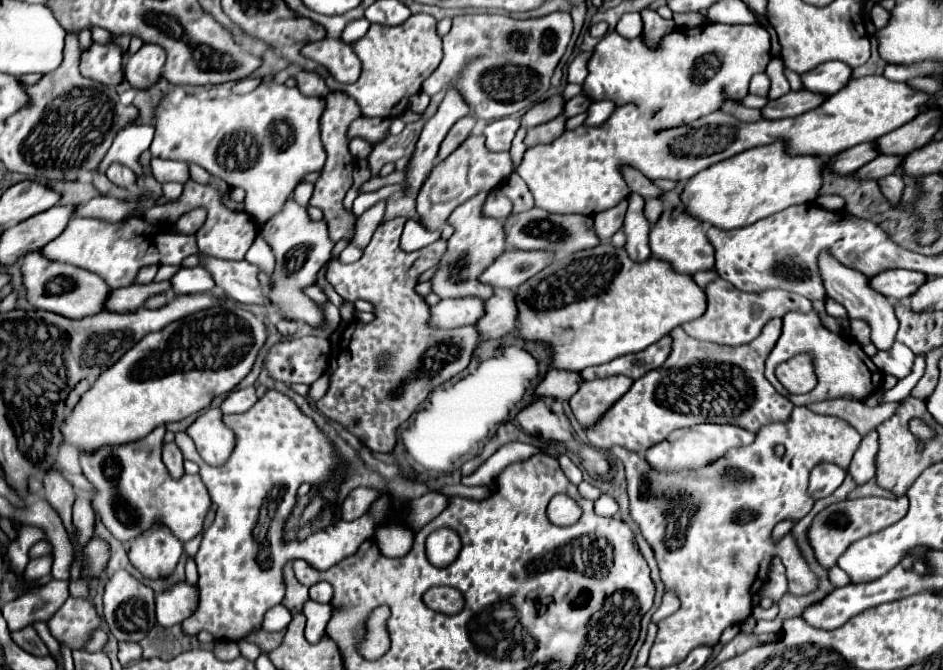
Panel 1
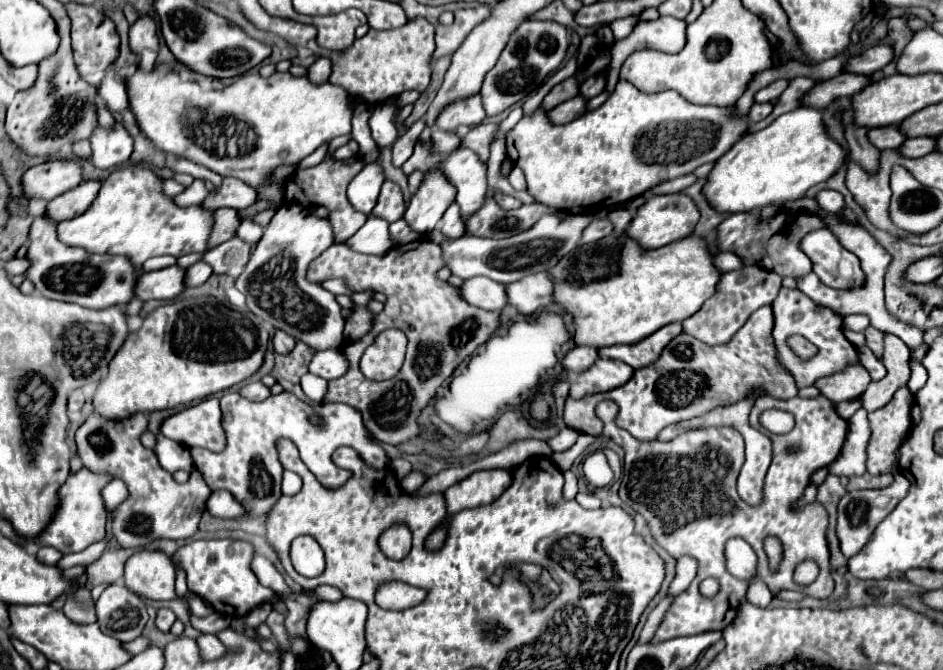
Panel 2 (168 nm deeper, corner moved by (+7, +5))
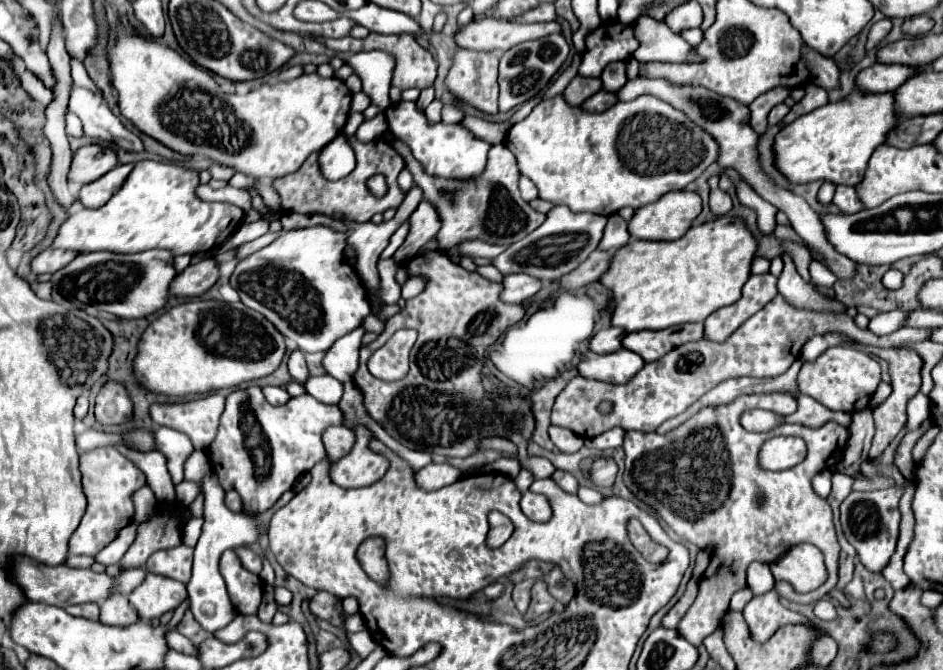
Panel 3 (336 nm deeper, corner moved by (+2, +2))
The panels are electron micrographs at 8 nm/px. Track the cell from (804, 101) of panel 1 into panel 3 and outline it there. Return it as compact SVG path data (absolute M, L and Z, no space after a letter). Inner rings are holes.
M875 63L857 75L855 87L861 93L889 93L889 91L895 91L901 83L905 83L913 75L915 75L915 69L907 65Z

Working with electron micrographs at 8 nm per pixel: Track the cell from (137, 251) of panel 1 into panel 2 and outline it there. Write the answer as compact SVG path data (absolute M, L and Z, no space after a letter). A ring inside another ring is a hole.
M128 164L114 170L104 182L94 204L80 216L58 224L58 238L66 246L82 246L96 254L124 254L140 268L152 256L184 256L208 250L214 212L202 206L176 206L162 192L162 178L148 164Z

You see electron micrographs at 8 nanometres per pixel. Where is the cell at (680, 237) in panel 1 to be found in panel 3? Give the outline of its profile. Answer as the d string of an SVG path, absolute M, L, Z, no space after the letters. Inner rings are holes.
M669 191L659 201L649 203L635 211L633 219L629 221L629 233L633 239L647 239L647 241L675 241L683 237L693 221L701 213L701 197L693 191Z

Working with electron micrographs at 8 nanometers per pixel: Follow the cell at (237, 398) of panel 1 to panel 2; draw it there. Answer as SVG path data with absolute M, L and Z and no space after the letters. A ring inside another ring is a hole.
M252 382L252 384L246 384L246 386L240 390L240 394L242 394L244 398L248 398L248 400L264 400L264 398L270 396L270 388L264 386L262 382Z

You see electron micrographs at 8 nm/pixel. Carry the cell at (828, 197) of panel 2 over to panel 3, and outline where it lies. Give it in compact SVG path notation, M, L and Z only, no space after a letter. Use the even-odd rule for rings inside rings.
M837 185L833 203L843 211L843 213L857 213L861 211L861 201L857 201L857 193L853 187L847 185Z

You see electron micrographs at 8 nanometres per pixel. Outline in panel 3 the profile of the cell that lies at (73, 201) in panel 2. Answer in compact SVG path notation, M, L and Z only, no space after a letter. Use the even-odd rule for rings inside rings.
M119 165L119 167L111 169L109 173L105 173L103 177L99 177L97 181L83 185L77 195L77 201L87 209L103 207L109 201L109 197L113 197L113 193L117 193L117 189L121 189L121 181L125 181L131 167L133 165Z

